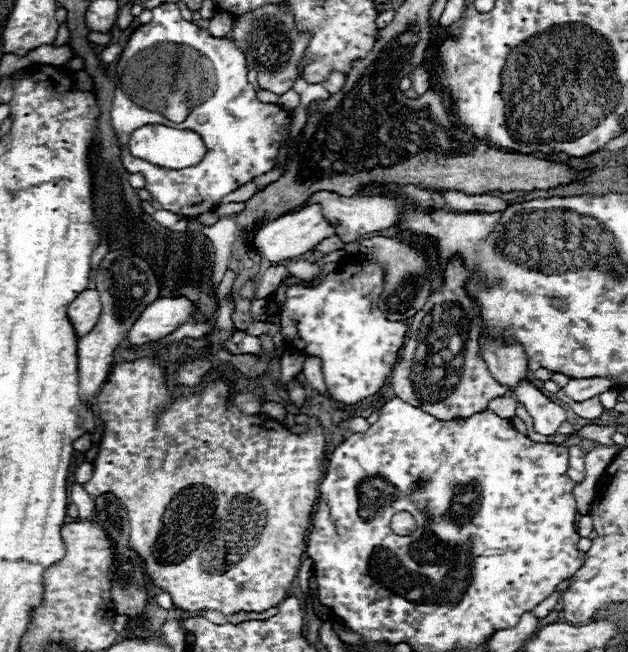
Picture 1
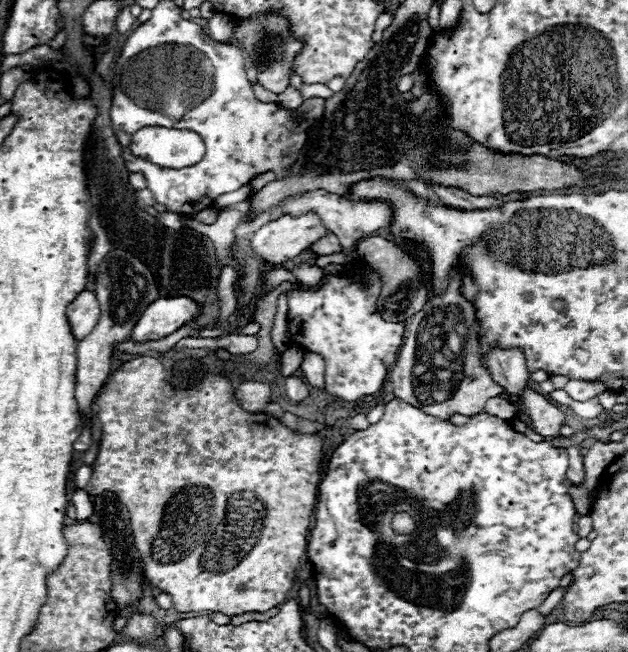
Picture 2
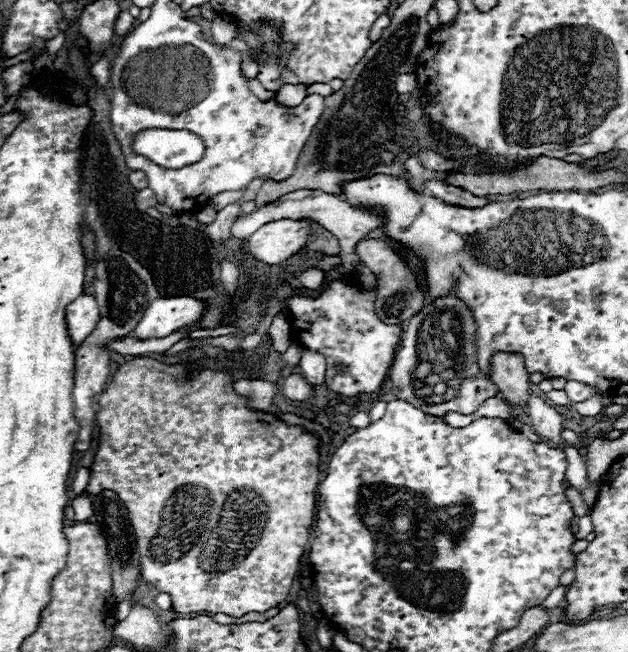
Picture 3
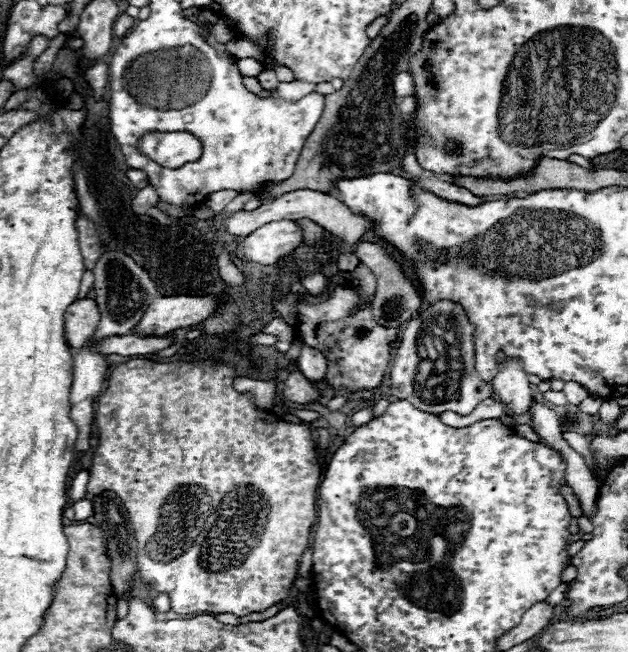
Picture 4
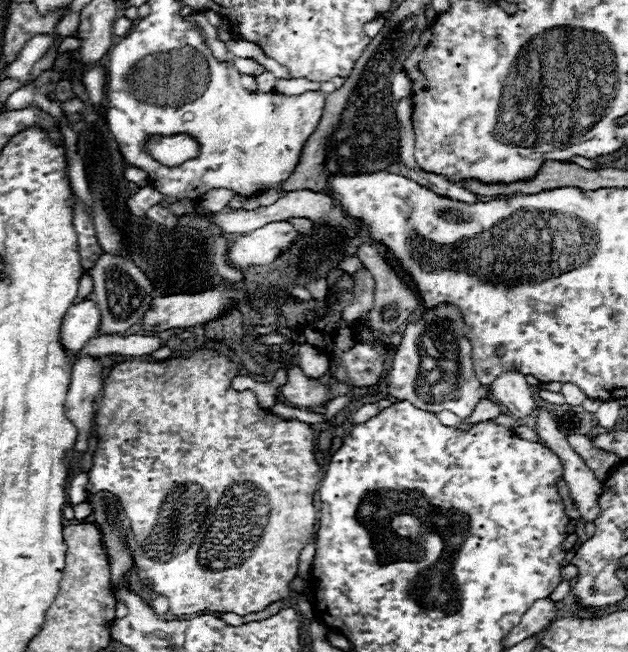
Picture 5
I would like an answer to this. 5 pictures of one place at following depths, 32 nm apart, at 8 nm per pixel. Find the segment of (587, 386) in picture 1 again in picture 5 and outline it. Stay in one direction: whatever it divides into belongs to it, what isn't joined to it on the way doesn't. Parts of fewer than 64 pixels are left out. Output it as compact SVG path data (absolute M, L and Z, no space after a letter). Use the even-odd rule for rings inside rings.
M566 382L560 392L564 394L566 404L572 404L572 406L580 406L586 400L586 394L576 384L572 384L572 382Z

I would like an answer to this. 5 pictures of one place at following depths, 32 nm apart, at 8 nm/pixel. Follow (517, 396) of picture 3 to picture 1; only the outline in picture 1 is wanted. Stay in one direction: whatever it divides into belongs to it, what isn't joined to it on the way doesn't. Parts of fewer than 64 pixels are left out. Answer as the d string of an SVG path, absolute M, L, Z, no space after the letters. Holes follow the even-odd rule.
M484 334L480 356L486 362L492 376L500 380L500 384L508 384L512 390L522 378L528 376L526 354L520 344L506 344L502 338L490 340Z

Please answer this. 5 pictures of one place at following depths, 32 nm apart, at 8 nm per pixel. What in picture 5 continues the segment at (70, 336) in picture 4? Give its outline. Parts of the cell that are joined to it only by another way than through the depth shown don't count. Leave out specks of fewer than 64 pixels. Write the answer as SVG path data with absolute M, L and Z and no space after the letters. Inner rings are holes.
M82 300L70 306L62 322L62 344L70 354L76 354L84 344L96 336L100 326L100 310L92 300Z

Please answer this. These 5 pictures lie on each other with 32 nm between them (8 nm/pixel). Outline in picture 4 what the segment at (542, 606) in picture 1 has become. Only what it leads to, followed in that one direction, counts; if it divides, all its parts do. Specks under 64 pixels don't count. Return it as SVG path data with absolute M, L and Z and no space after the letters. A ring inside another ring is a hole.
M560 584L556 590L550 592L550 596L546 598L546 604L550 604L550 606L558 606L558 604L566 598L566 594L568 594L568 586L566 586L566 584Z

